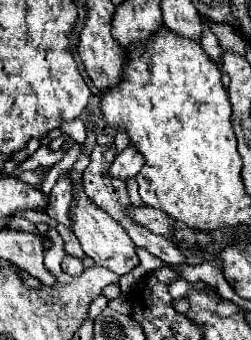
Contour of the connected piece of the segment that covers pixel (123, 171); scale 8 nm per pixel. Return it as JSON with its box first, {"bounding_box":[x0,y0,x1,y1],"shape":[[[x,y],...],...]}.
{"bounding_box":[110,147,144,181],"shape":[[[126,147],[122,153],[116,155],[112,167],[110,167],[110,173],[112,177],[120,179],[120,181],[128,181],[128,179],[134,179],[136,173],[142,169],[144,165],[144,157],[132,149],[132,147]]]}

